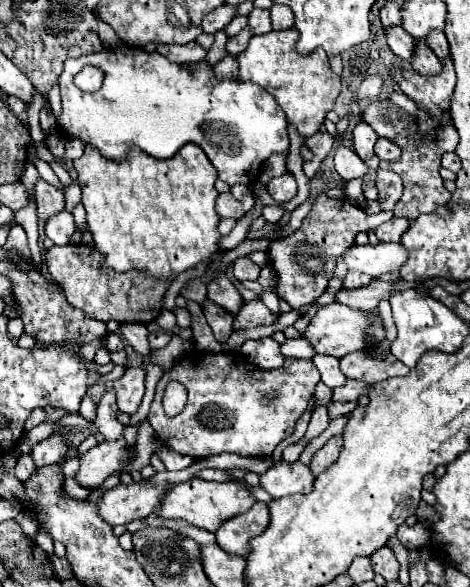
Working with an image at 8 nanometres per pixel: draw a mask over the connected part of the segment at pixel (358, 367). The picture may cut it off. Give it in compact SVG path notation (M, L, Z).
M365 351L349 353L341 359L341 371L347 379L363 381L367 385L381 383L389 377L401 377L401 375L409 373L407 365L403 365L399 359L395 359L389 351L387 351L387 359L383 359L383 361L371 359L371 355L367 355Z

